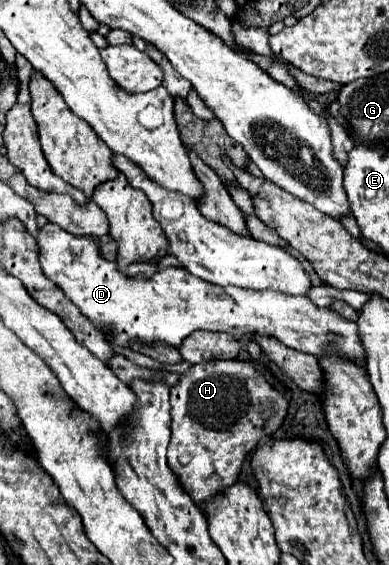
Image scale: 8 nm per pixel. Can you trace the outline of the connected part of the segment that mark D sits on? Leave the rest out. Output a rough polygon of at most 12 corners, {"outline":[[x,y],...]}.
{"outline":[[39,227],[43,273],[109,341],[267,335],[365,365],[357,325],[307,297],[187,269],[123,277]]}

